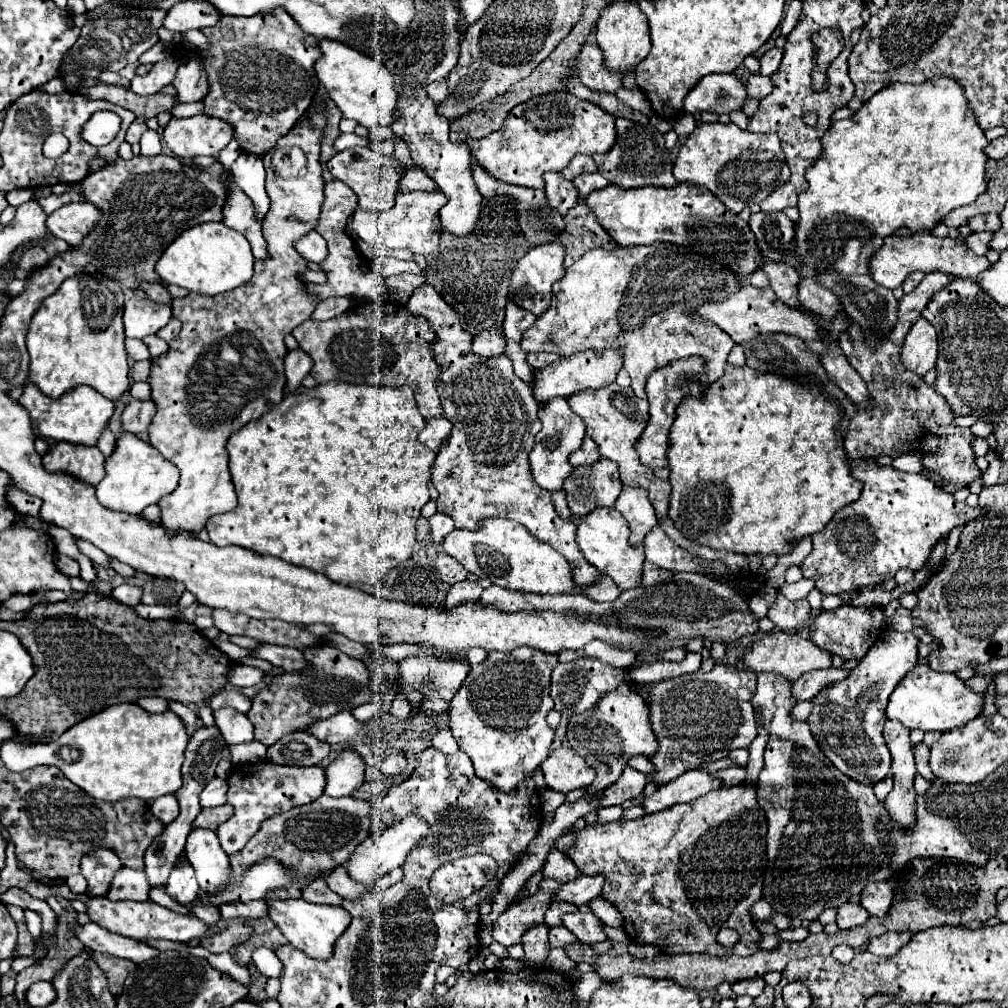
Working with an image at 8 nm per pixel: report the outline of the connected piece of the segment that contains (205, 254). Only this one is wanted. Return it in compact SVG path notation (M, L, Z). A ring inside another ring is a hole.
M203 223L183 231L161 255L157 273L167 285L179 285L193 293L219 295L245 285L253 277L253 253L247 239L221 223Z

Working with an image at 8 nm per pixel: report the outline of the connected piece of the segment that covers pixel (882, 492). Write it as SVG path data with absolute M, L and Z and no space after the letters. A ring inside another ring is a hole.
M865 459L849 460L851 463L852 475L859 481L863 481L863 491L857 501L851 505L845 505L835 513L835 517L827 523L827 527L819 533L815 533L813 539L813 551L803 561L801 571L803 577L815 579L815 587L821 593L849 593L863 587L875 587L889 579L899 569L909 571L921 571L925 563L929 561L931 551L941 539L947 539L951 529L965 525L987 511L983 507L969 507L965 501L957 501L951 493L945 493L937 483L927 479L923 473L903 473L889 466L879 466L874 460Z

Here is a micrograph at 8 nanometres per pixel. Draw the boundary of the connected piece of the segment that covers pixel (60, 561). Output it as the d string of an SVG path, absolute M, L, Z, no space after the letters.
M57 553L57 555L55 555L55 565L57 565L65 575L69 575L69 577L77 577L77 575L79 575L79 563L77 563L75 559L67 557L67 555Z

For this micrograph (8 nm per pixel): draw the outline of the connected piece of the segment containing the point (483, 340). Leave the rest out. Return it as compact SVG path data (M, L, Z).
M489 329L479 333L473 339L473 353L477 355L485 355L485 357L493 357L493 355L501 355L505 351L505 333L503 329Z

